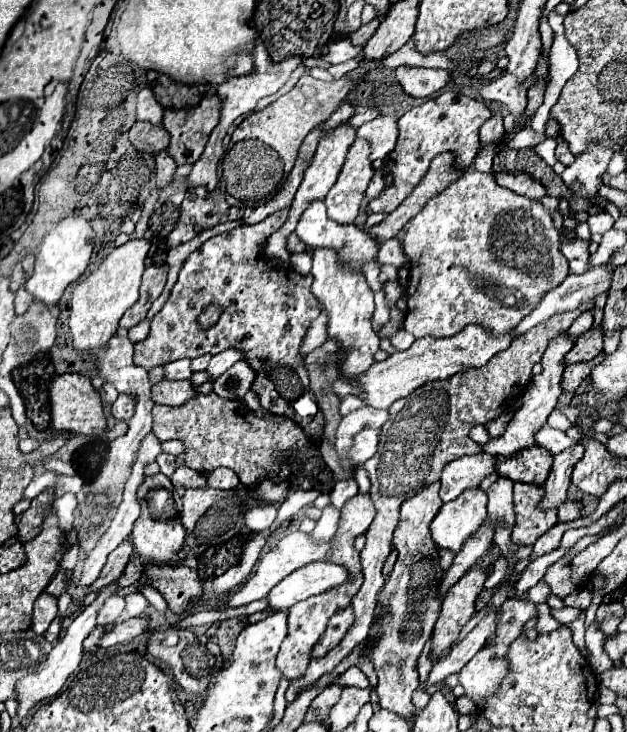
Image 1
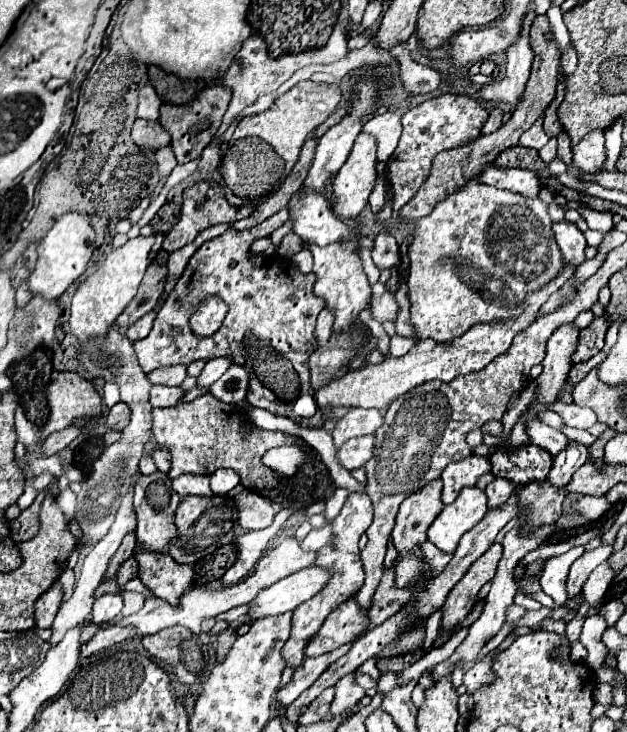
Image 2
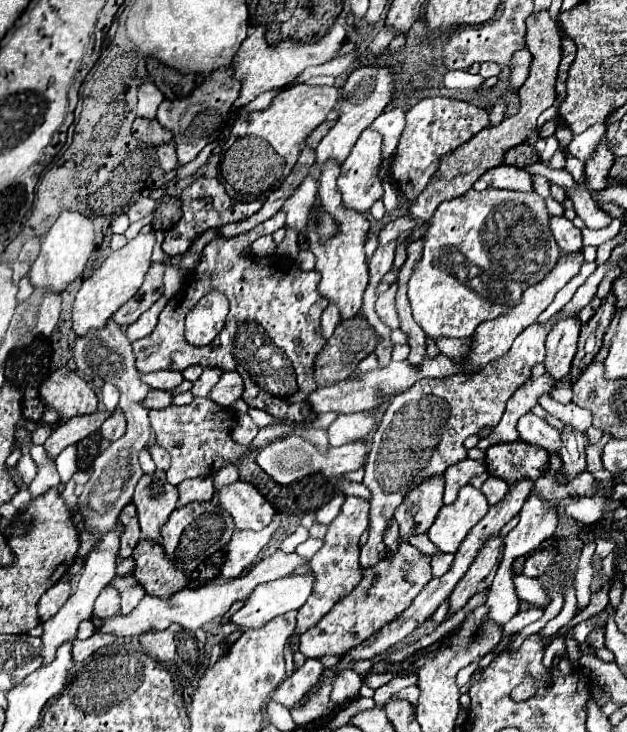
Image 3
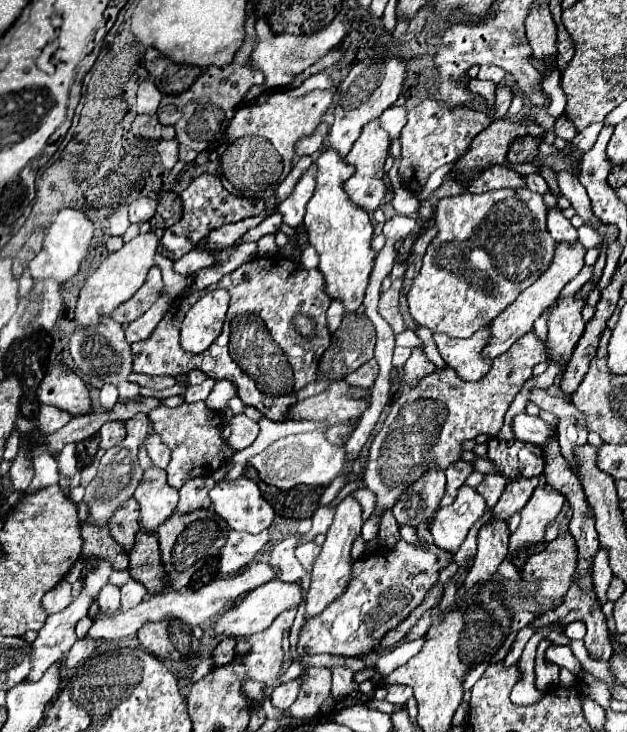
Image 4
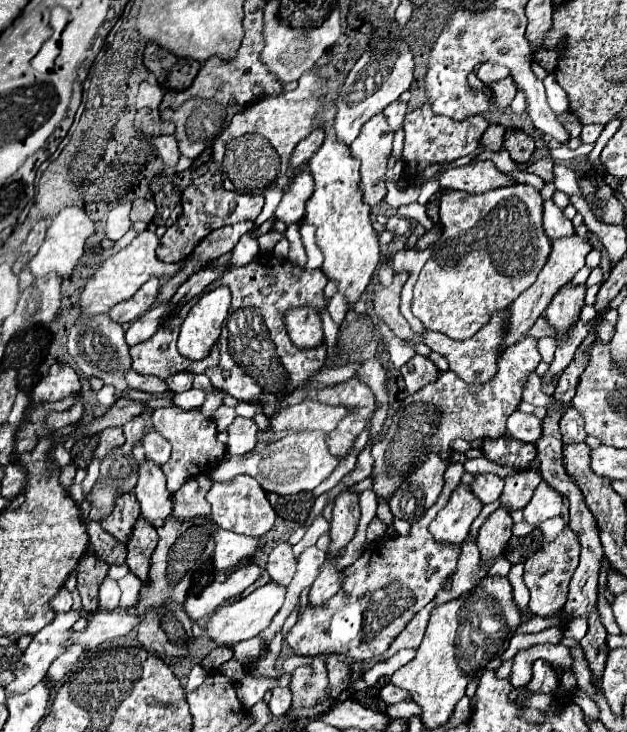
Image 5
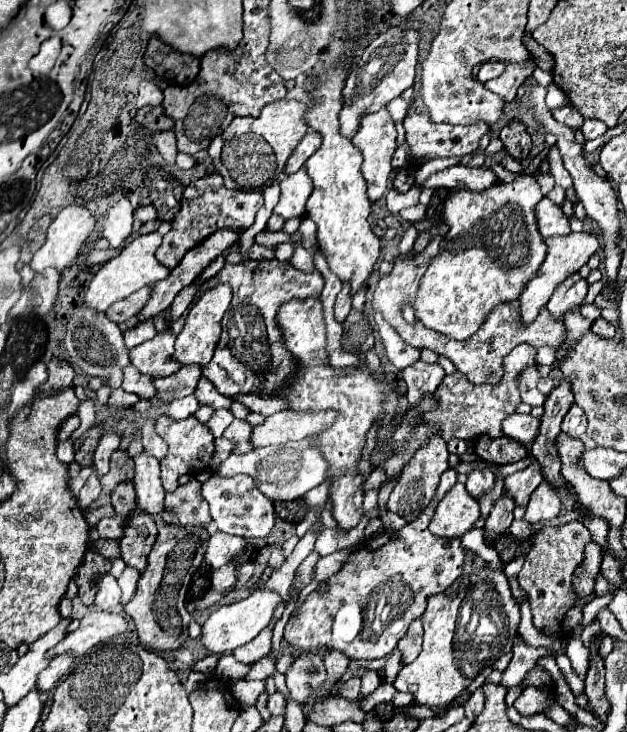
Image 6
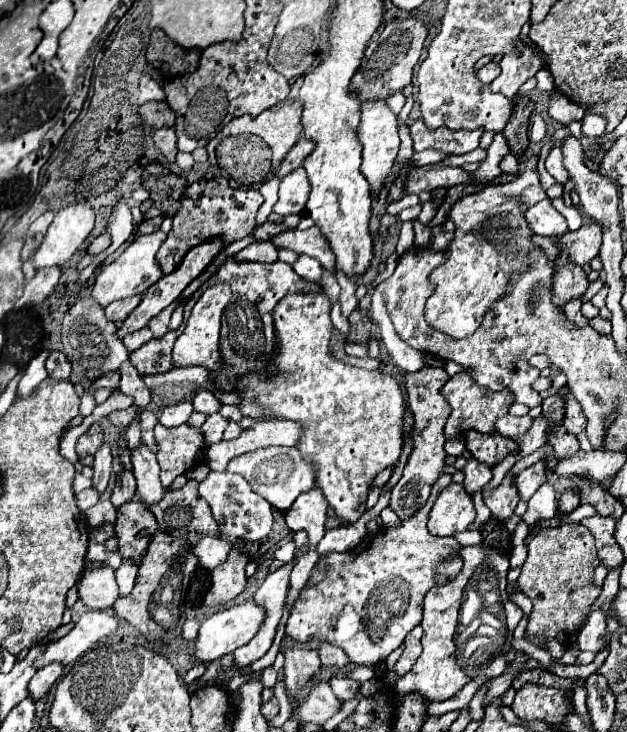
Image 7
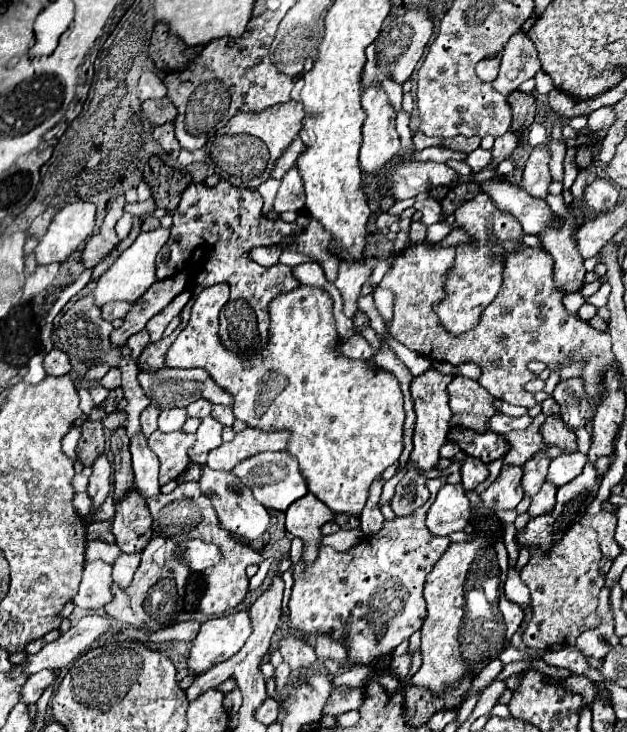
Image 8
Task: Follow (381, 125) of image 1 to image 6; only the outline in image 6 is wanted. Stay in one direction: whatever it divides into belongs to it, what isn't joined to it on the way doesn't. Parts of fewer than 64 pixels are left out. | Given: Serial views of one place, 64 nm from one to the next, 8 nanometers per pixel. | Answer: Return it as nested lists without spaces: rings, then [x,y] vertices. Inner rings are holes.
[[[394,98],[394,100],[386,106],[386,110],[390,112],[390,116],[392,116],[394,122],[400,122],[400,120],[404,120],[406,114],[408,114],[408,102],[402,100],[402,98]]]

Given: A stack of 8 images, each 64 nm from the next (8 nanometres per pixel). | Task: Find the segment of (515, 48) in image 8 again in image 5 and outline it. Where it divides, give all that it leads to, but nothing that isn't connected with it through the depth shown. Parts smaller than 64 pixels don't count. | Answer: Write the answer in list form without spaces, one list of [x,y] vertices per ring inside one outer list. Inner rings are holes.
[[[508,76],[500,82],[492,82],[488,84],[492,90],[494,90],[494,104],[504,110],[510,106],[510,102],[514,100],[514,94],[516,94],[516,86],[514,86],[514,80]]]

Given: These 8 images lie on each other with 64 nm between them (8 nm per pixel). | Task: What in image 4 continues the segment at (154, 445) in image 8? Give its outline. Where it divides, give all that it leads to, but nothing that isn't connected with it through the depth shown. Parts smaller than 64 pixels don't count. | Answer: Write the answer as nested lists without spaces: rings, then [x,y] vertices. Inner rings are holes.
[[[206,402],[182,404],[178,408],[158,406],[148,416],[150,416],[154,432],[172,450],[172,460],[170,460],[170,466],[166,468],[166,472],[168,472],[168,484],[174,488],[180,488],[186,480],[196,478],[196,476],[212,476],[218,468],[222,468],[226,462],[230,462],[230,458],[236,452],[220,436],[224,426],[226,426],[222,412],[210,410],[206,406]]]

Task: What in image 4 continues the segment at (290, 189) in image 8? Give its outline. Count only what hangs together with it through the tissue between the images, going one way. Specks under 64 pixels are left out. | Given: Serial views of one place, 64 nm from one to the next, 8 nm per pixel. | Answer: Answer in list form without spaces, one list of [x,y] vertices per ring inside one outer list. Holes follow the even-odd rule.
[[[304,174],[298,180],[296,188],[292,190],[292,194],[278,206],[278,212],[284,218],[284,224],[288,224],[292,228],[302,226],[304,212],[306,212],[306,204],[310,202],[310,198],[314,194],[314,188],[316,188],[316,180],[310,174]]]

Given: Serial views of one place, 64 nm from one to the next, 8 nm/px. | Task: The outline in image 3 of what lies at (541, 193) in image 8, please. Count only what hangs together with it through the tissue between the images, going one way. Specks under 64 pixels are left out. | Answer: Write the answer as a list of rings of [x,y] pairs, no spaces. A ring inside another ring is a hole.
[[[470,188],[464,196],[442,202],[428,220],[422,244],[422,258],[414,266],[408,282],[408,300],[416,324],[432,340],[466,338],[480,322],[506,314],[520,302],[526,288],[542,282],[554,270],[560,256],[560,248],[550,234],[550,216],[544,200],[536,192],[524,194],[496,188],[482,192]]]

